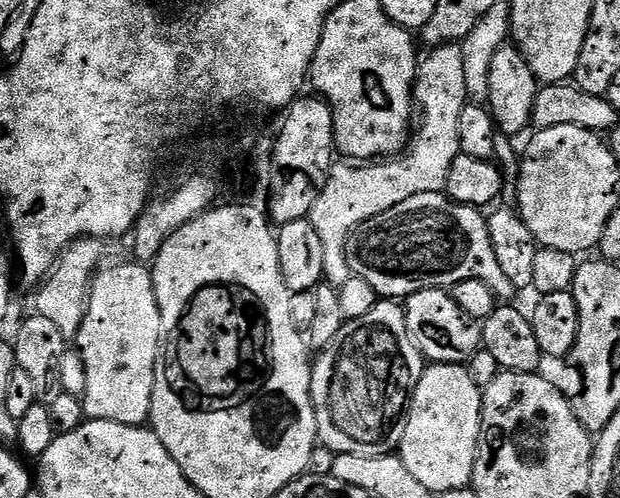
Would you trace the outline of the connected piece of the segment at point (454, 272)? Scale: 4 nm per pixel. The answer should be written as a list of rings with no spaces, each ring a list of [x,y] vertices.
[[[445,192],[412,195],[412,199],[404,199],[404,203],[392,207],[392,211],[384,211],[384,215],[367,221],[358,230],[348,249],[351,274],[371,284],[382,299],[405,299],[425,289],[450,291],[456,283],[464,283],[464,279],[481,279],[492,287],[495,297],[510,299],[516,291],[496,260],[496,251],[492,251],[492,239],[486,226],[487,218],[482,216],[471,205],[450,200]]]

